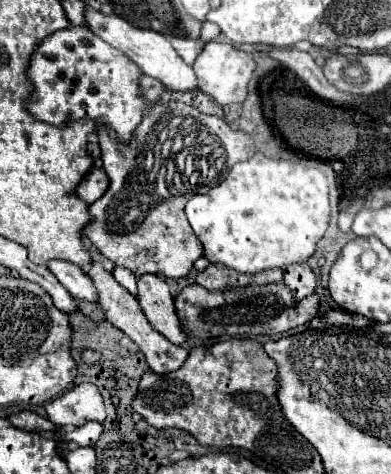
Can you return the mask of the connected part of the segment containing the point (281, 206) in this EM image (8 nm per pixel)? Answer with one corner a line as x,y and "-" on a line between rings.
256,152
250,160
234,164
224,182
202,196
190,198
186,204
186,216
204,244
204,252
210,262
222,262
228,268
252,274
264,268
284,268
294,262
304,262
314,254
318,240
324,236
329,225
329,190
338,190
330,164
310,160
274,160

